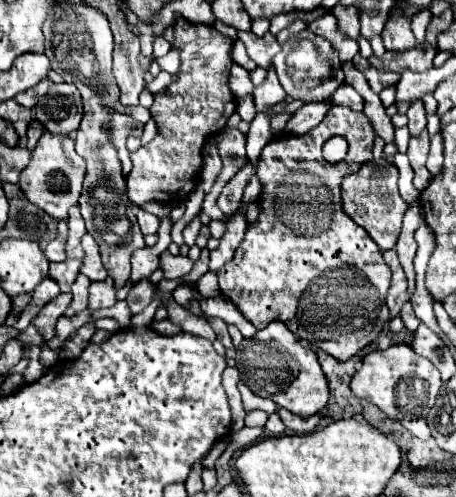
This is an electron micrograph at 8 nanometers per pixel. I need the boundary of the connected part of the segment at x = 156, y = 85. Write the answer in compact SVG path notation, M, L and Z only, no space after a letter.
M160 72L150 84L146 84L146 90L150 90L152 94L156 94L156 92L160 92L164 86L168 86L168 82L172 82L172 80L174 80L172 74L168 74L168 72Z

